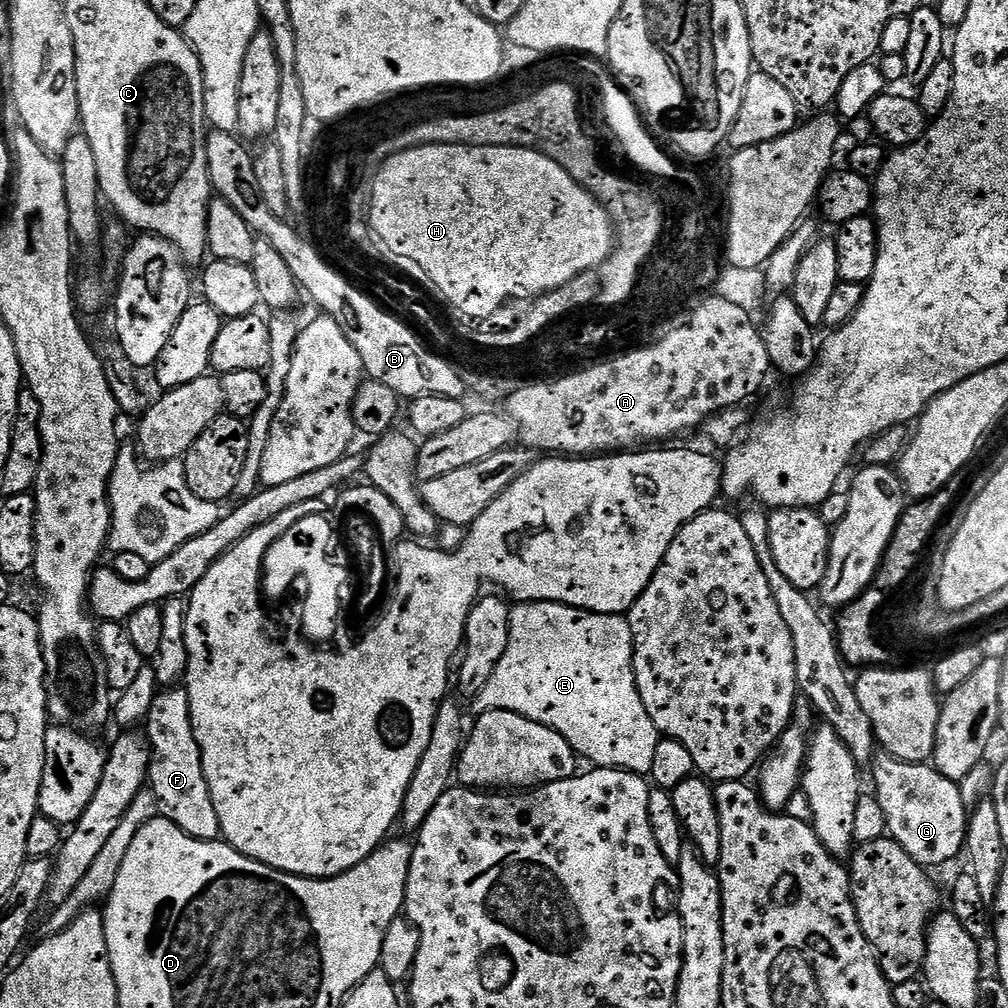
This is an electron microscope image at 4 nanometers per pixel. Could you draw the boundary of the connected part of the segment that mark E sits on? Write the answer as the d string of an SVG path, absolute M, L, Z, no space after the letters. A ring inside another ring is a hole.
M539 600L533 604L517 603L510 614L510 642L506 642L506 654L502 654L502 662L498 662L490 682L486 682L486 686L480 691L479 697L475 701L475 704L477 703L475 711L477 713L493 712L494 710L517 712L542 726L552 728L558 734L562 734L562 738L566 738L566 742L570 742L577 757L584 759L585 756L590 762L589 765L598 768L620 768L624 772L637 774L651 773L654 766L654 746L658 746L662 737L660 731L654 726L650 714L646 714L646 706L642 706L642 694L638 694L636 675L632 665L632 638L632 631L623 615L607 616L545 600Z

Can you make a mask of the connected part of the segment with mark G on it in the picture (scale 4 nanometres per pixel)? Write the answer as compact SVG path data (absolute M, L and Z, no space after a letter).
M887 754L875 757L872 776L876 779L874 795L882 806L882 814L886 814L887 835L896 840L925 870L933 870L939 864L948 864L956 855L963 853L968 839L969 805L964 803L957 781L946 778L931 763L911 764L902 762Z

